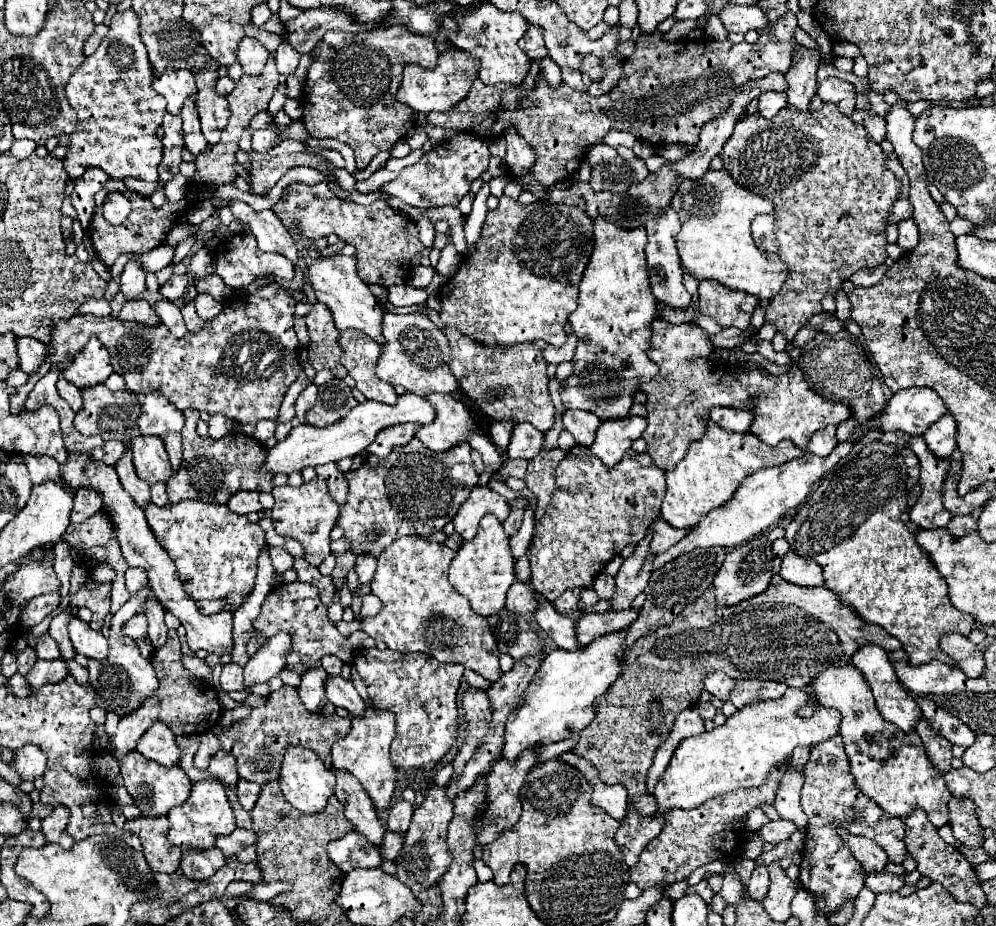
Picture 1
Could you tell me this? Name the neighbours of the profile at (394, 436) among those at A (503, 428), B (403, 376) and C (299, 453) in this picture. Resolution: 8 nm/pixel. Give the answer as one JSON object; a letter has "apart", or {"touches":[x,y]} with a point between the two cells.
{"A":"apart","B":"apart","C":{"touches":[386,427]}}

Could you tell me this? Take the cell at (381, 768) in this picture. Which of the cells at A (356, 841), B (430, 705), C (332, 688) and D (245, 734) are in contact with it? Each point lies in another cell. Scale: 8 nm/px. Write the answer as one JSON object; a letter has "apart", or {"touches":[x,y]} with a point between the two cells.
{"A":"apart","B":{"touches":[394,732]},"C":{"touches":[359,714]},"D":{"touches":[339,739]}}

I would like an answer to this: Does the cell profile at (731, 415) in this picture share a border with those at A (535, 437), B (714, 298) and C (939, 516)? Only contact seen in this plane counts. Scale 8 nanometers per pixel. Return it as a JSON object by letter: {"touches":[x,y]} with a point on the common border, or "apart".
{"A":"apart","B":"apart","C":"apart"}

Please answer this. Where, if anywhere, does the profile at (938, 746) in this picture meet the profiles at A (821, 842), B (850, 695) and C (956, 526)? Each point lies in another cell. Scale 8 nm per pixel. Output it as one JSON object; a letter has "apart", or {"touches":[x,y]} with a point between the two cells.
{"A":"apart","B":{"touches":[927,752]},"C":"apart"}

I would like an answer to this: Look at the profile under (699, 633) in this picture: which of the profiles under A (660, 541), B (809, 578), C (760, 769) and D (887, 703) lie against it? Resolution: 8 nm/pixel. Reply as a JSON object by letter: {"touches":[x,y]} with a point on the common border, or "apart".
{"A":"apart","B":{"touches":[797,584]},"C":{"touches":[656,802]},"D":{"touches":[869,643]}}

